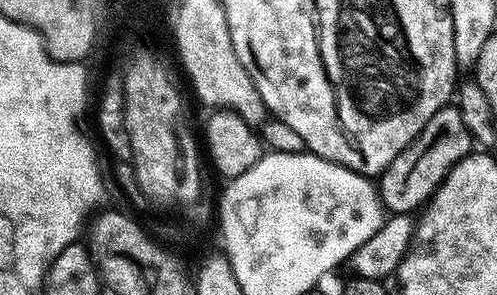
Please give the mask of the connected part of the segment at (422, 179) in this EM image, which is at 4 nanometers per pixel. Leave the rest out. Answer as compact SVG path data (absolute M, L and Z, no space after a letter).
M459 107L440 108L434 118L430 118L430 122L422 126L418 138L414 138L410 146L406 146L406 150L402 150L398 158L394 158L394 162L390 162L390 166L386 166L386 170L380 173L378 193L385 213L412 214L423 209L435 194L437 186L446 178L446 174L462 158L470 155L473 148L472 135L466 122L462 122Z

